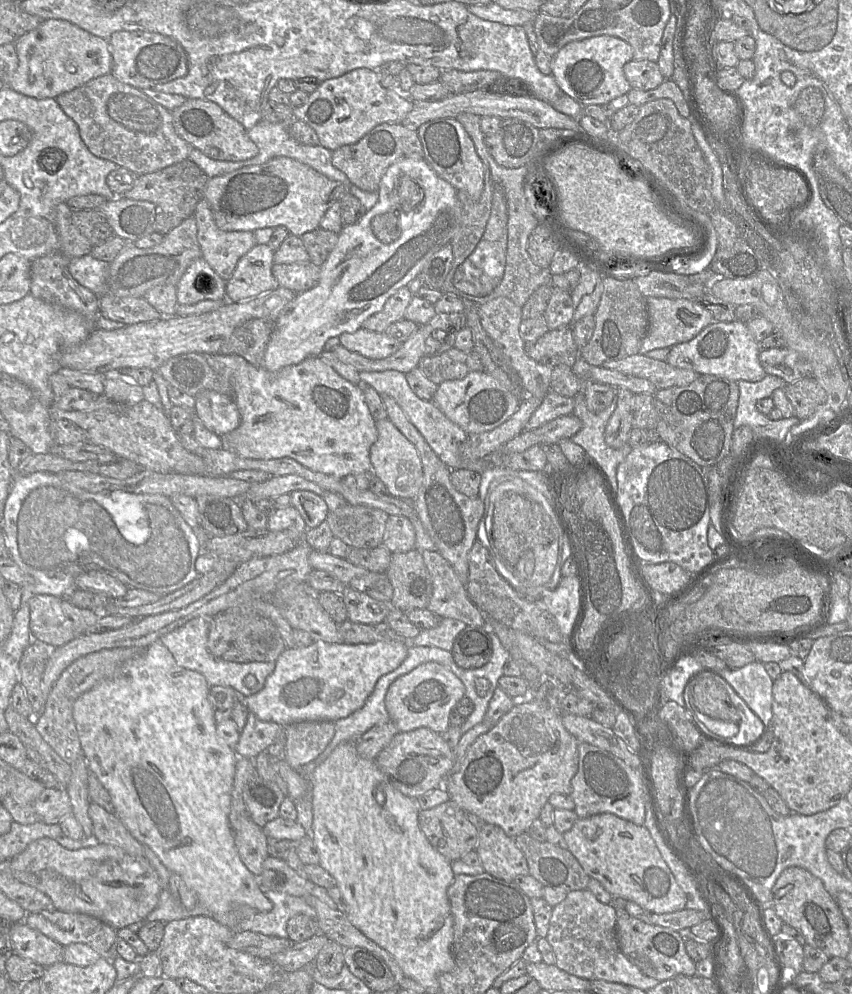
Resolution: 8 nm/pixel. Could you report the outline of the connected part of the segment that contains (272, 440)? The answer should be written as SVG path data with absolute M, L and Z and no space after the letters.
M217 353L205 356L210 367L231 382L235 392L234 401L241 416L240 425L221 436L221 449L244 458L292 458L309 470L340 479L350 474L373 475L370 448L377 440L378 432L362 389L342 378L320 357L309 357L299 364L269 372L263 367L249 364L239 355Z

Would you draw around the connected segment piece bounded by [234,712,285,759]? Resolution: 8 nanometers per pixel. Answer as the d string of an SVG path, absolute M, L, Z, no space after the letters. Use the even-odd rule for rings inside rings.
M249 712L247 723L234 747L237 756L255 759L268 746L283 736L285 727L275 722L265 722Z

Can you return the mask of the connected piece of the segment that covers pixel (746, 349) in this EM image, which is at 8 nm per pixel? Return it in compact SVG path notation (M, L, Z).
M737 320L713 322L692 340L671 347L666 362L701 375L722 376L732 381L758 382L767 375L759 361L760 351L760 343L754 339L746 323Z

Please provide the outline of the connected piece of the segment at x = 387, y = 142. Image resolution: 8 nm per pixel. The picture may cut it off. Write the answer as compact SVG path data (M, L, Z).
M383 123L363 136L355 144L344 145L332 151L332 165L342 171L350 183L368 192L378 191L382 176L387 169L403 158L423 158L423 148L417 130L402 124Z

